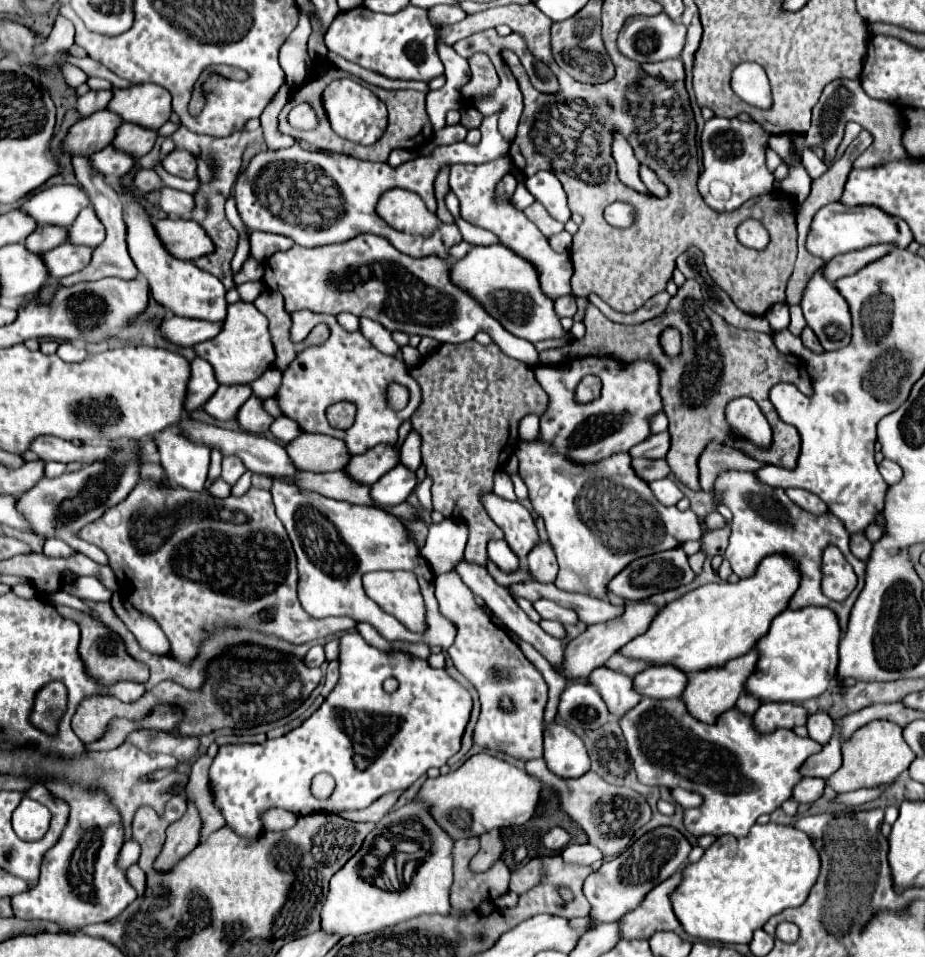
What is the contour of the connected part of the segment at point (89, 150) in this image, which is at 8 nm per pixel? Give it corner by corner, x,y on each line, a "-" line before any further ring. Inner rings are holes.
109,109
97,111
89,117
79,119
69,129
69,135
63,145
67,153
81,153
81,155
91,157
95,151
101,151
115,139
115,133
121,123
123,121
117,113

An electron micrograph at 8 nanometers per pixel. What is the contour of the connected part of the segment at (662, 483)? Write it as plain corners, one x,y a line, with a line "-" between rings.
659,479
649,483
649,487
653,489
655,497
663,503
663,505
677,505
683,499
681,489
671,481
671,479

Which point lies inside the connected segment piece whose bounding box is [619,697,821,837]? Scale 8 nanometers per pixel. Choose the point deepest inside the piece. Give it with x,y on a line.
742,773

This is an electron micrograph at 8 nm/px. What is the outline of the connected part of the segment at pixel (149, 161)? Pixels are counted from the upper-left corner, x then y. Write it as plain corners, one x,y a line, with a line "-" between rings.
158,136
153,149
149,153
147,153
145,156
143,156
139,159
141,168
153,169
154,165
157,162
162,161
162,159
160,159
160,155
158,155
158,150
160,149
163,141
164,141
164,137

